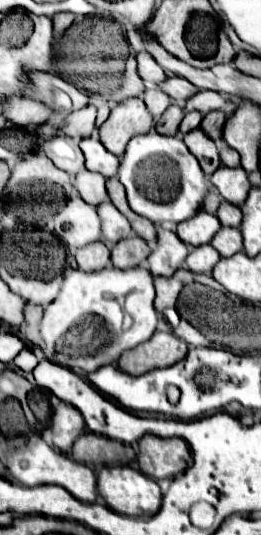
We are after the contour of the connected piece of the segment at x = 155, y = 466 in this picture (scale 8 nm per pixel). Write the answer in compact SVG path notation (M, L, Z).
M146 434L138 444L140 470L154 480L186 470L192 460L190 446L182 438L158 438L154 434Z

